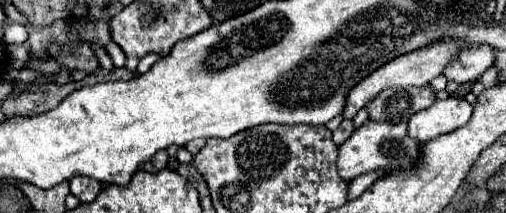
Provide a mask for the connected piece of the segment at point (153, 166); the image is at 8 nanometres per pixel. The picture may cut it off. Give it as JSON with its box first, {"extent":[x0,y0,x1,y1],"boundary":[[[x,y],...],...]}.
{"extent":[143,150,169,172],"boundary":[[[159,150],[149,162],[143,164],[143,170],[147,170],[147,172],[159,172],[159,170],[163,170],[167,166],[167,162],[169,162],[167,150]]]}

